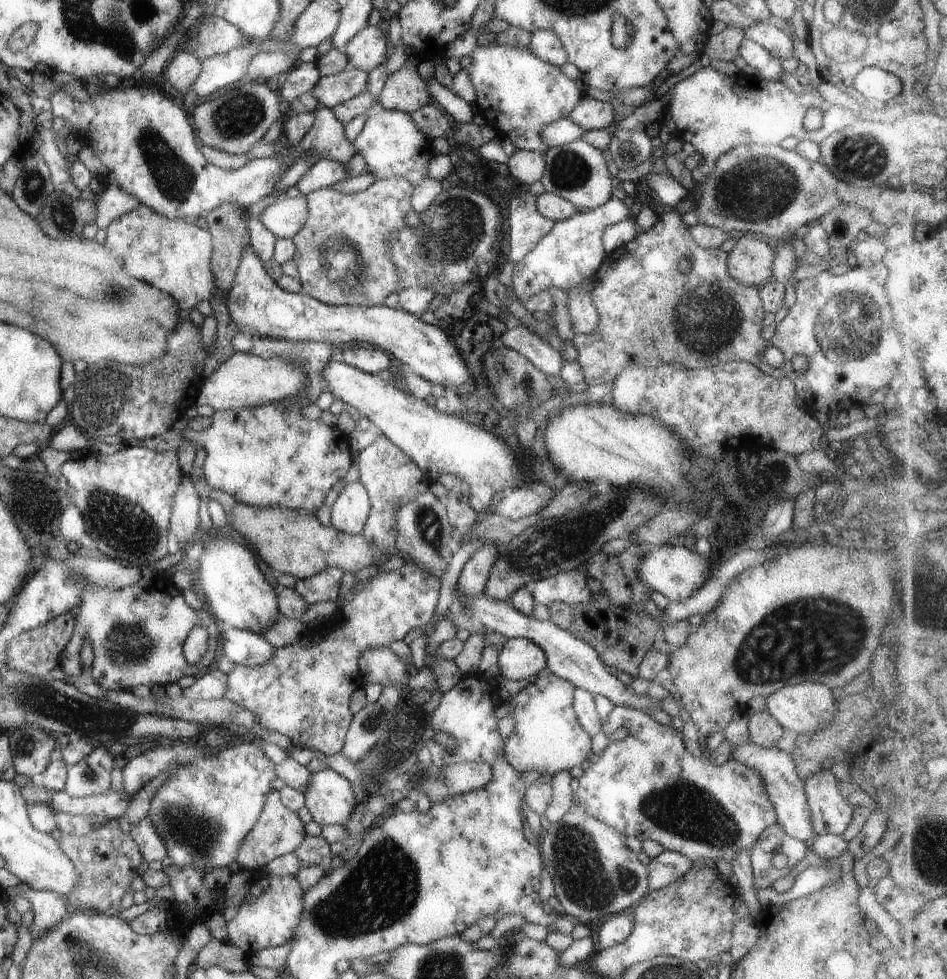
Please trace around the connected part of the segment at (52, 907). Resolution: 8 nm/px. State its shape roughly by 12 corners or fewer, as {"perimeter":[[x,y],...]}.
{"perimeter":[[23,883],[7,887],[30,902],[32,942],[70,910],[63,895]]}

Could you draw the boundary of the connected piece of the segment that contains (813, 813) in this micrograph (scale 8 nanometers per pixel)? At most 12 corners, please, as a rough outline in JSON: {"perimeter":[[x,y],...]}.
{"perimeter":[[828,769],[804,780],[816,835],[841,835],[854,807]]}

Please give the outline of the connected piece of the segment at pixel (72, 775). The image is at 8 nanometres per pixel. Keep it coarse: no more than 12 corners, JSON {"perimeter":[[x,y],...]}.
{"perimeter":[[94,748],[68,767],[62,791],[72,797],[110,789],[113,758]]}

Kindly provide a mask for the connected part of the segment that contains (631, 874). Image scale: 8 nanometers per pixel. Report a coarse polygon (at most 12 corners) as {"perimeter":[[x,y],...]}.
{"perimeter":[[567,811],[539,836],[563,915],[588,924],[648,891],[625,836]]}

